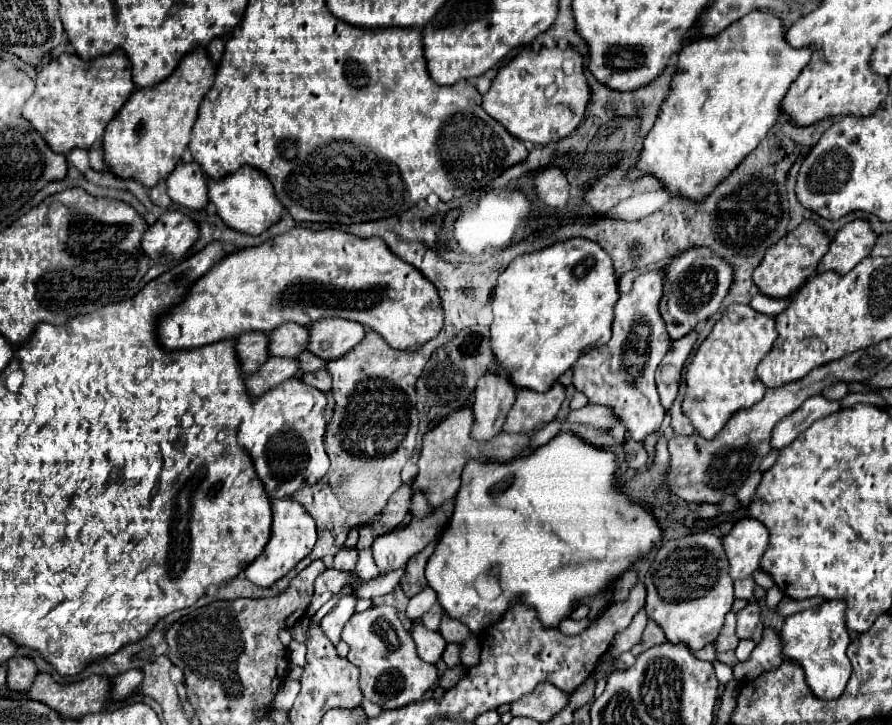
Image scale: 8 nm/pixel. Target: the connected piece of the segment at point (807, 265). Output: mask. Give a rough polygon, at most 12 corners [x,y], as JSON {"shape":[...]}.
{"shape":[[803,221],[753,273],[763,295],[789,297],[829,249],[825,231]]}

